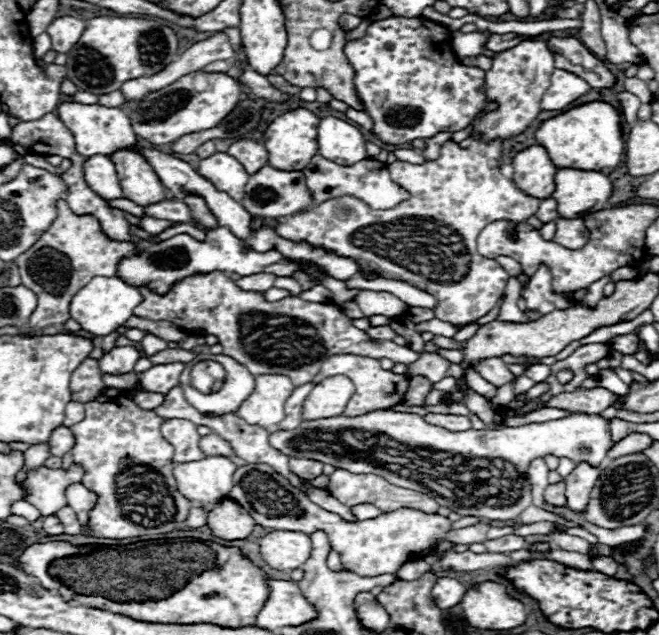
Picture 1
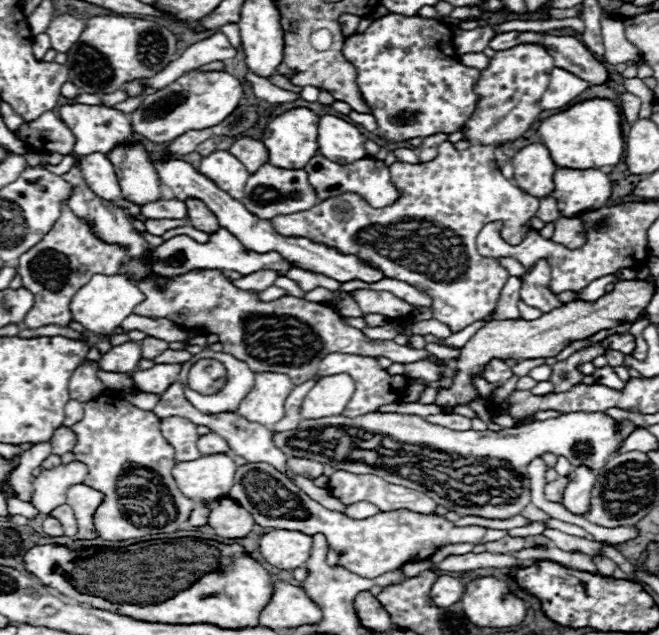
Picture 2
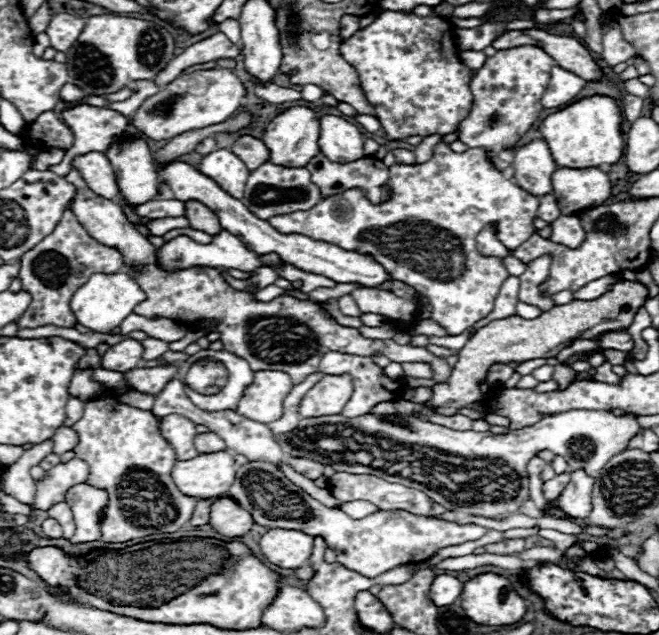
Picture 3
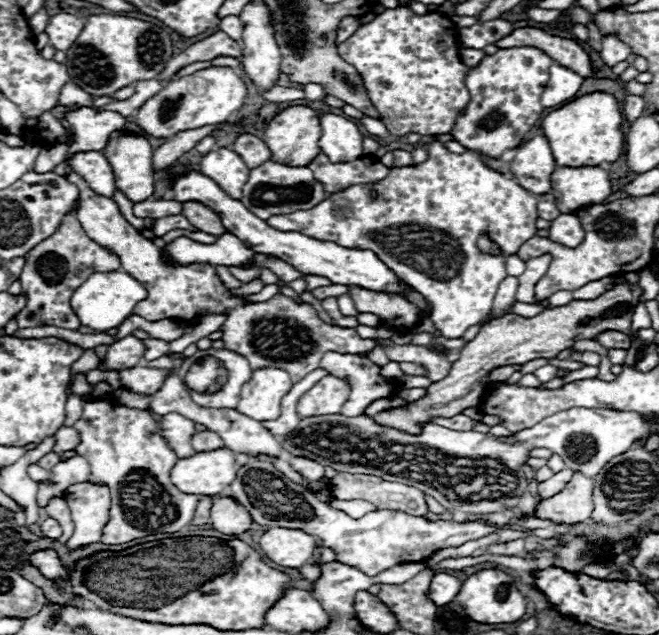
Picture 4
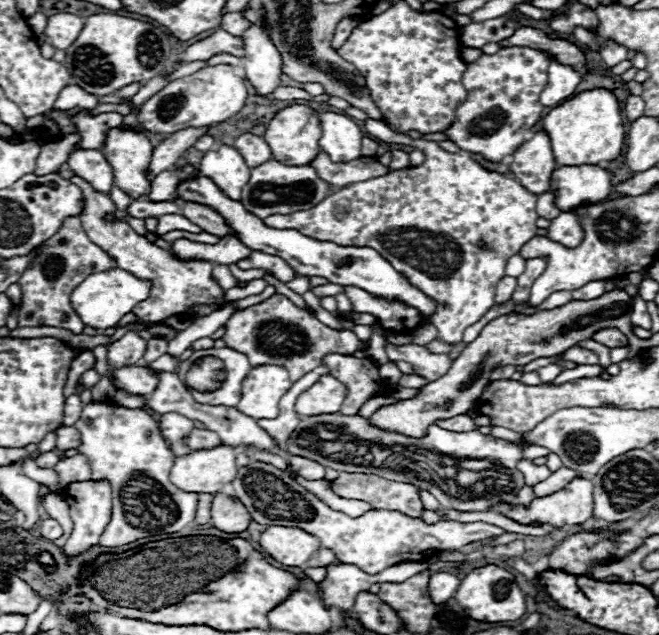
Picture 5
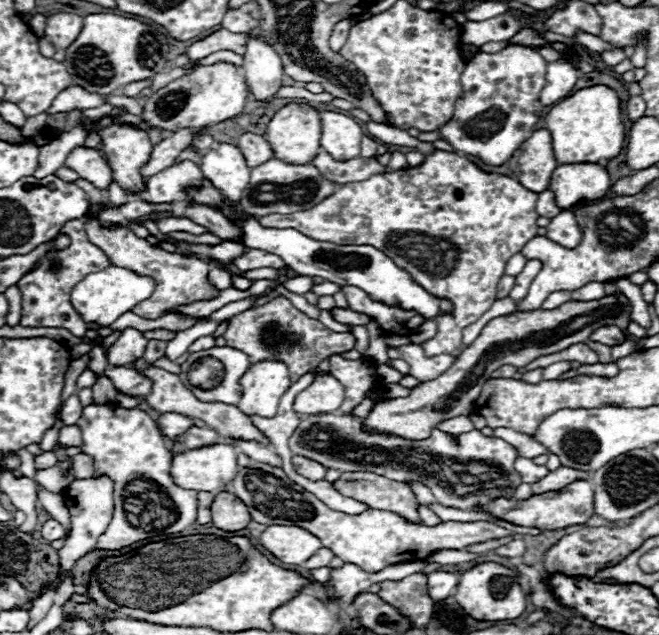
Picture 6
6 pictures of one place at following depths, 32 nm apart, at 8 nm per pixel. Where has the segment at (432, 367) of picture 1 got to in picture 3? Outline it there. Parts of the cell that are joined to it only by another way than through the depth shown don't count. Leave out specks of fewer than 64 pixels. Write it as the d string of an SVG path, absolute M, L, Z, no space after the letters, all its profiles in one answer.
M414 362L414 364L402 364L402 370L406 376L416 376L416 378L432 378L432 370L428 364Z

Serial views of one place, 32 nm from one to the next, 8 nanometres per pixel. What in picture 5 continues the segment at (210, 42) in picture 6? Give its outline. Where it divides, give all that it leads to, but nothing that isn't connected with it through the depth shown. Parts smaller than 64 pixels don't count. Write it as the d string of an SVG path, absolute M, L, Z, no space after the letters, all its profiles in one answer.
M218 30L212 36L188 46L176 60L186 60L186 62L208 60L210 56L214 56L218 52L230 52L234 56L242 56L244 54L244 38L232 36L226 30Z

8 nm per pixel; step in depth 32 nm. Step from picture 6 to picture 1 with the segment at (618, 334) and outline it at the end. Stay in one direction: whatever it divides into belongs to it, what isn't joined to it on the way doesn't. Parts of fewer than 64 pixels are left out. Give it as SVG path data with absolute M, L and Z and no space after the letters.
M624 334L624 336L614 336L612 340L606 342L612 350L620 354L634 354L638 348L638 336L636 334Z

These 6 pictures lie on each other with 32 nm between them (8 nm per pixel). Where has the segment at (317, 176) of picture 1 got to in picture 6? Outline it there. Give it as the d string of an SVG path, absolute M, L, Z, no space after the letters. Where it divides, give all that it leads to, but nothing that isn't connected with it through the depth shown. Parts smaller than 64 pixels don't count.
M320 152L312 162L320 174L338 184L358 182L374 174L384 174L384 166L376 158L352 158L348 162L336 162L328 152Z

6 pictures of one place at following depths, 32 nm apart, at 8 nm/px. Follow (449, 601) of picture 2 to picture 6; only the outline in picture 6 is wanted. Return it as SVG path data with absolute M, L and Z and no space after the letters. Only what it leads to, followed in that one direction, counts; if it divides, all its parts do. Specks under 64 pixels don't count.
M436 570L428 574L428 594L434 602L440 602L442 598L452 596L456 586L458 586L458 576L452 572Z

